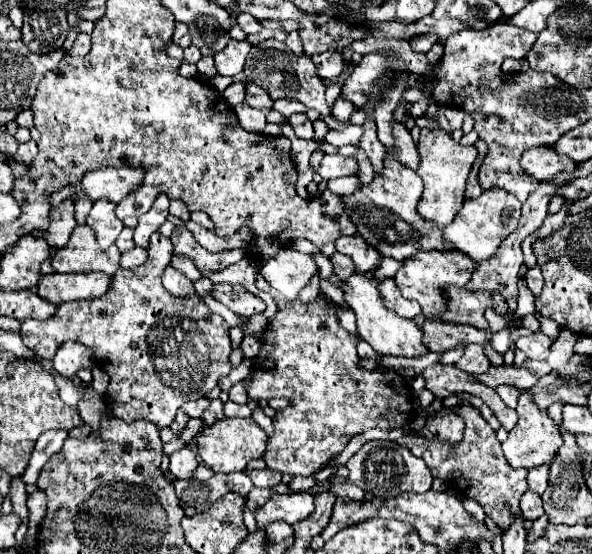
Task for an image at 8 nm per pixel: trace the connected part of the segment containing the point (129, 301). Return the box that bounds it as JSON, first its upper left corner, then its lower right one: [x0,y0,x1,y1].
[21,233,231,429]

